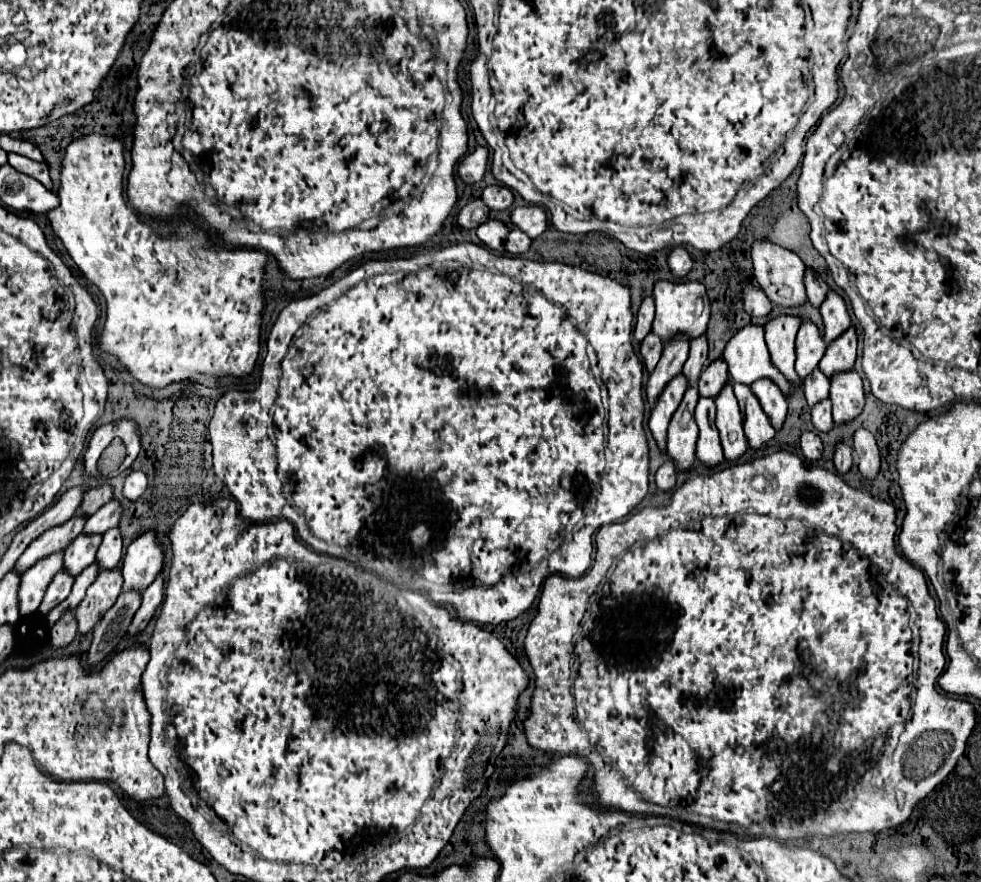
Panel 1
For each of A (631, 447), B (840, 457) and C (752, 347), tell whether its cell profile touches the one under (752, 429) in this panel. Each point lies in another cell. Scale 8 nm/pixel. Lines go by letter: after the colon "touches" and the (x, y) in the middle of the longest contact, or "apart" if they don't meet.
A: apart
B: apart
C: touches (741, 384)

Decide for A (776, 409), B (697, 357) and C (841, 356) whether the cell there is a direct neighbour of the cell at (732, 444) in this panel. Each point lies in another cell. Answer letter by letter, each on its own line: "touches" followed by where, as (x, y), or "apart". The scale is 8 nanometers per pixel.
A: apart
B: apart
C: apart

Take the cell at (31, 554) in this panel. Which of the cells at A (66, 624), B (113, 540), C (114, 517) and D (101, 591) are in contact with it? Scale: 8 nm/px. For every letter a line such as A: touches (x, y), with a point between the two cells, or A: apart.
A: apart
B: apart
C: touches (83, 524)
D: apart

